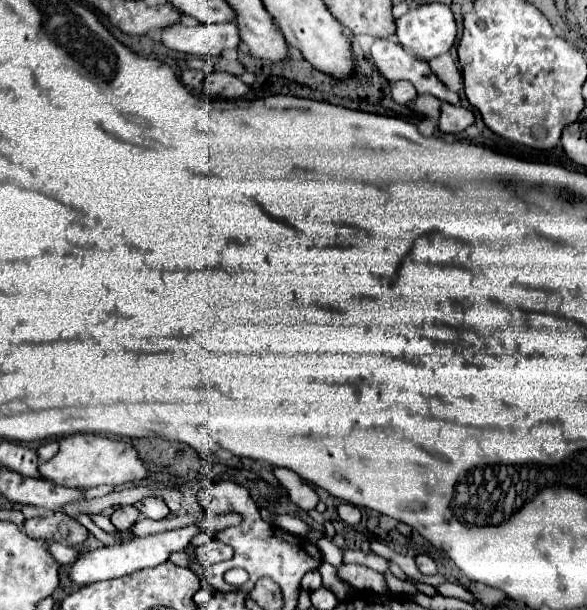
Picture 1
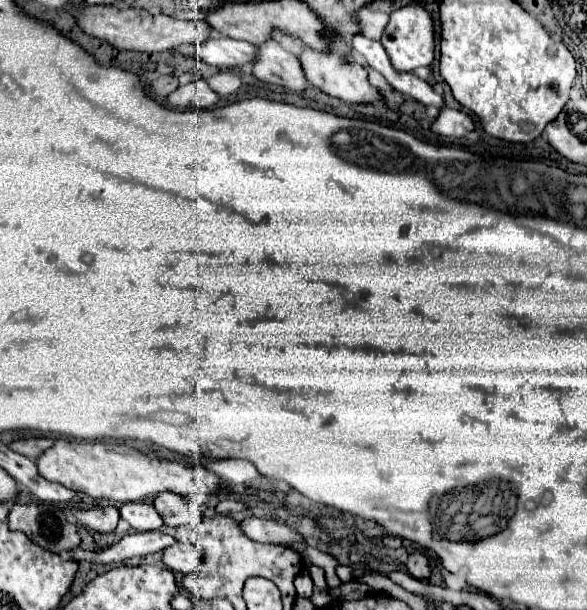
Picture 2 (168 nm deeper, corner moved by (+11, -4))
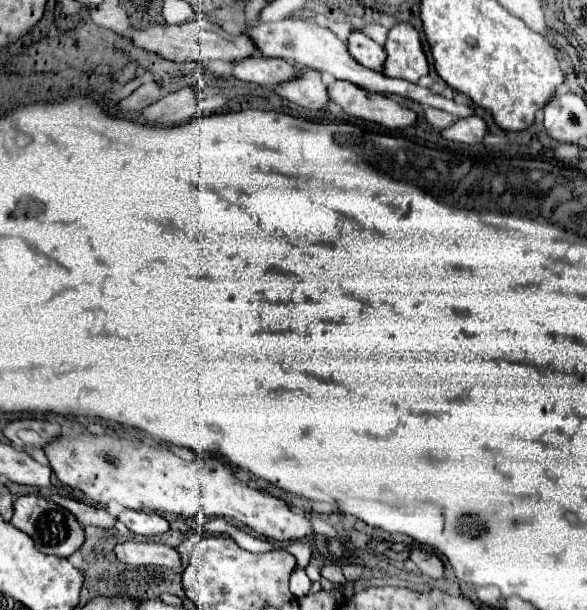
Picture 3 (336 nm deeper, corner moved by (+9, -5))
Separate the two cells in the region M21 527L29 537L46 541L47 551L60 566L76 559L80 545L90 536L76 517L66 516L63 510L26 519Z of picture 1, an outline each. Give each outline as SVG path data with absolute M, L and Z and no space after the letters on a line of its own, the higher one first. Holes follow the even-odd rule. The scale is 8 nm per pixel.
M63 510L26 519L21 527L35 540L55 541L76 548L80 548L90 536L89 531L79 524L76 517L66 516Z
M48 541L46 543L46 549L52 554L52 558L55 559L60 566L72 562L80 553L79 548L69 547L68 545L55 541Z

